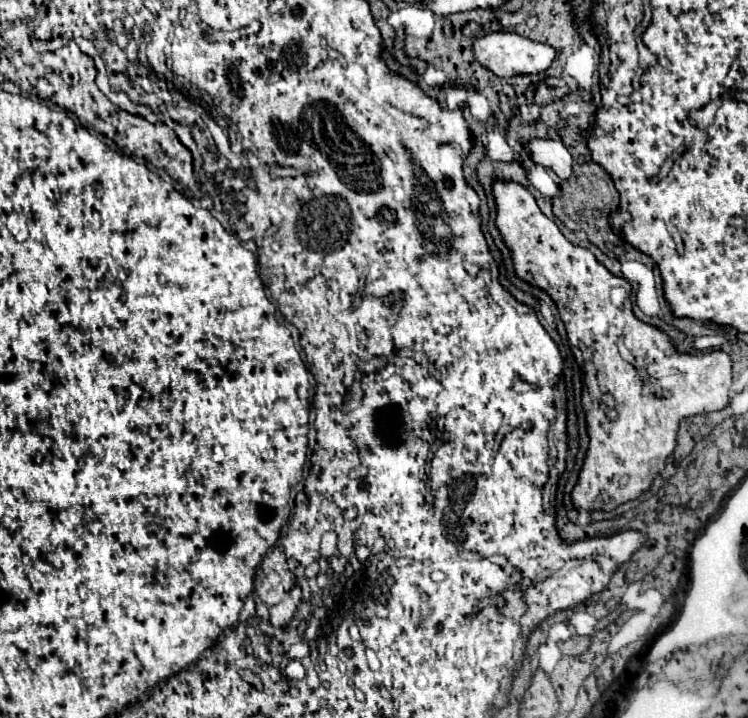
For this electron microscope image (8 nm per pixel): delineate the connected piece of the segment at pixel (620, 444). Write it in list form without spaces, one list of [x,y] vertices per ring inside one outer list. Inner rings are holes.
[[[496,179],[492,183],[492,195],[496,199],[496,227],[510,249],[516,277],[552,297],[568,331],[568,343],[576,363],[592,363],[600,393],[616,401],[618,421],[598,421],[586,427],[590,445],[578,483],[572,489],[572,505],[576,509],[612,511],[648,491],[656,475],[664,469],[670,453],[674,453],[678,427],[684,419],[722,411],[728,405],[732,385],[730,357],[724,351],[706,355],[676,353],[660,329],[634,317],[630,301],[624,301],[622,307],[612,305],[610,289],[630,289],[630,283],[612,275],[588,249],[572,245],[558,225],[538,209],[536,199],[526,187]],[[648,381],[654,389],[662,391],[662,401],[648,397],[650,405],[646,415],[646,405],[640,409],[638,403],[644,399]]]

